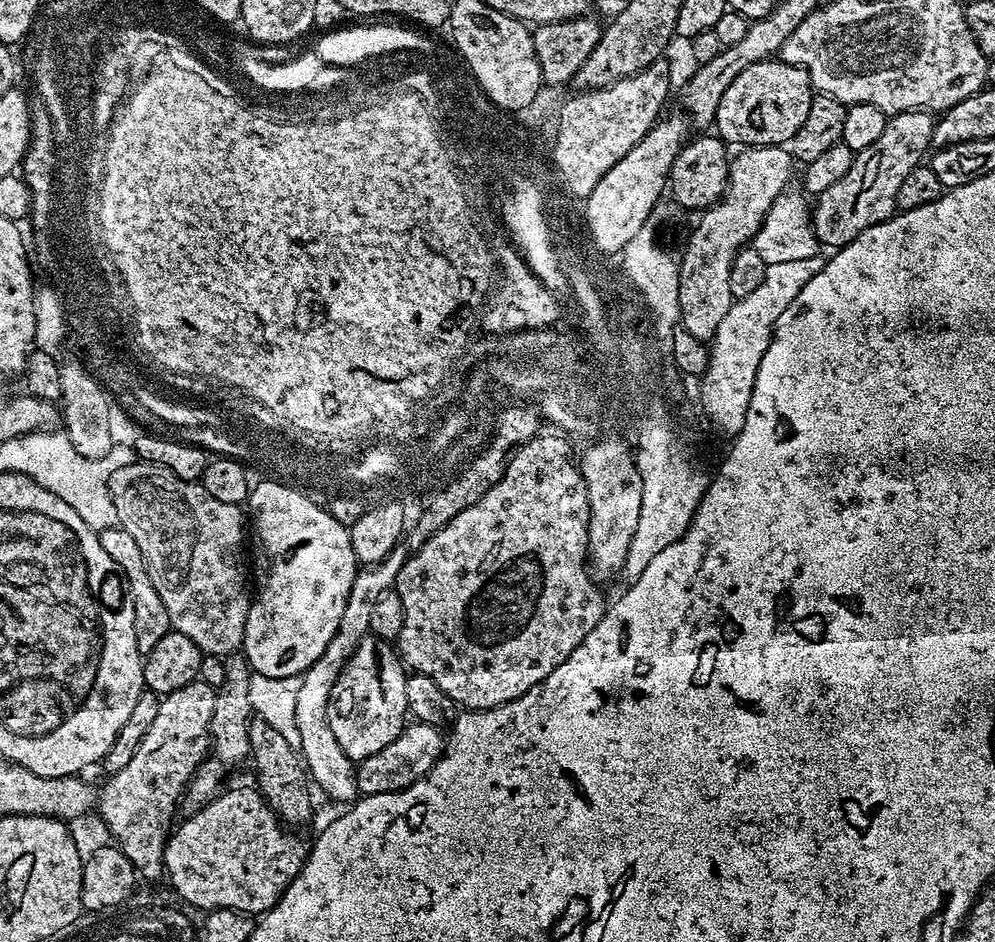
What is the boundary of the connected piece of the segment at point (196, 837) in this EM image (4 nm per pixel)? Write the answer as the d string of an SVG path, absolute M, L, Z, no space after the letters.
M229 787L198 814L175 825L164 847L166 880L186 903L196 908L269 912L306 859L306 844L287 831L291 832L255 787Z

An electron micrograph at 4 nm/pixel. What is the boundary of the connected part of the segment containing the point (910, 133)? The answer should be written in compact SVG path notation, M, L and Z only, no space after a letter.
M923 109L893 113L889 117L885 129L882 130L881 137L873 145L866 146L866 149L855 153L848 170L828 185L817 200L814 200L811 209L812 226L815 236L823 247L830 246L831 249L839 250L853 241L862 230L878 225L895 215L899 187L902 186L903 179L910 174L911 170L921 165L924 154L926 156L931 149L934 124L933 115Z

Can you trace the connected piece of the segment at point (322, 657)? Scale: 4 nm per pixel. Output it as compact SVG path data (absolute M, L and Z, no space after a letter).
M397 546L390 550L378 563L357 571L354 582L350 586L350 598L346 598L346 610L342 610L342 619L338 622L338 630L334 630L334 638L322 654L318 654L318 662L314 662L302 674L302 687L298 690L298 703L294 709L294 716L298 718L298 751L307 767L311 783L317 789L321 788L332 800L357 799L356 770L353 761L338 746L333 732L330 731L328 717L328 703L330 690L334 690L334 682L338 682L338 674L346 666L346 662L354 654L354 650L362 642L362 638L369 635L370 613L382 594L382 590L394 587L402 566L410 555L409 549Z

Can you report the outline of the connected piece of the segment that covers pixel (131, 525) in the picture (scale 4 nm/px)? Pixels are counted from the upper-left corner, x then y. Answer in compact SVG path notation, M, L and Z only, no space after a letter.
M125 462L114 474L110 474L110 498L114 498L114 510L118 510L118 525L126 530L126 534L134 537L138 542L138 550L142 550L142 558L146 562L146 570L150 574L150 582L154 582L154 590L158 590L158 598L166 605L166 614L170 614L172 631L178 634L186 634L194 646L198 646L206 656L226 657L232 652L241 651L246 630L246 618L248 617L248 605L250 592L244 589L244 540L246 544L246 516L241 505L230 502L218 502L218 498L212 497L204 489L203 483L191 480L180 480L170 472L159 468L157 464L145 464L143 462Z

